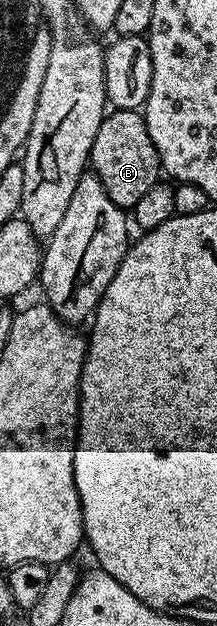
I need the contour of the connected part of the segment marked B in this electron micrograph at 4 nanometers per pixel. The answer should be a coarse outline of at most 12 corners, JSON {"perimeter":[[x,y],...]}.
{"perimeter":[[113,110],[95,134],[92,175],[132,210],[161,159],[140,111]]}

